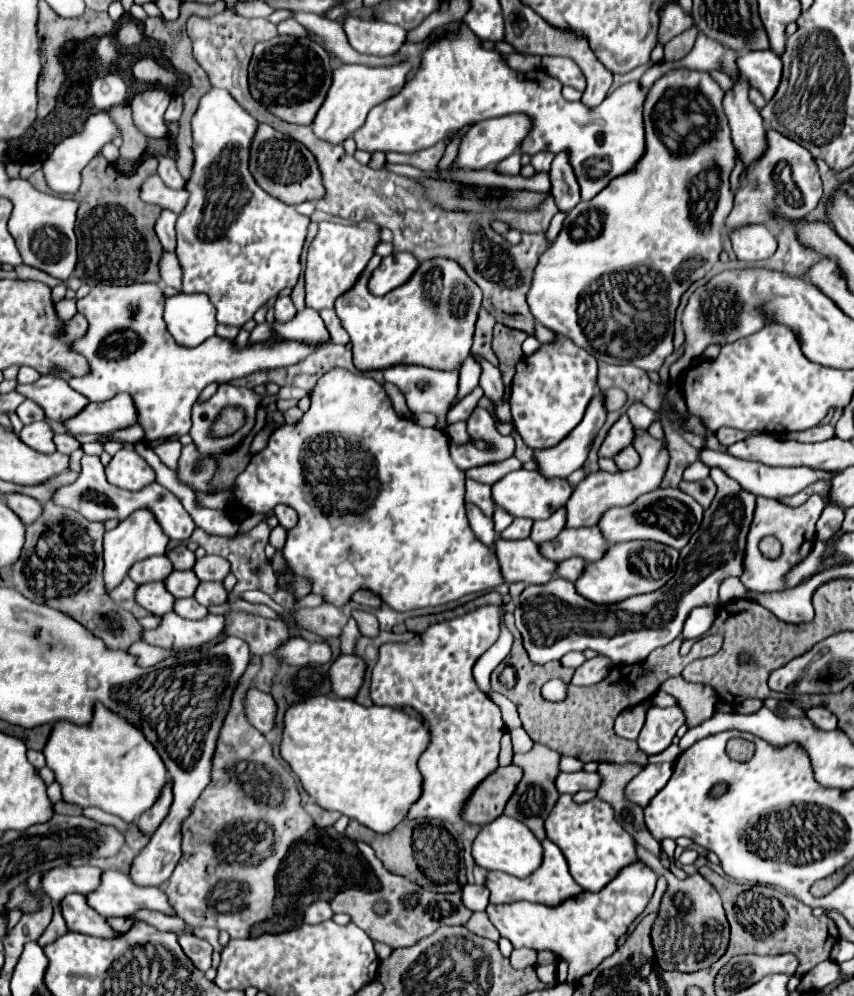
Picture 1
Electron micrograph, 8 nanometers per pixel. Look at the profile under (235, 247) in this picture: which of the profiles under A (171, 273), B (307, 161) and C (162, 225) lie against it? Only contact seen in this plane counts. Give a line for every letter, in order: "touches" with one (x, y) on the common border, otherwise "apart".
A: touches (181, 269)
B: touches (254, 178)
C: touches (175, 232)

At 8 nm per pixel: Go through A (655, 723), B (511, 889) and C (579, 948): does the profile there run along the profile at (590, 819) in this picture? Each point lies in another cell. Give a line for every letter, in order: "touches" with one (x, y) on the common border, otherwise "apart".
A: apart
B: touches (566, 863)
C: touches (611, 879)

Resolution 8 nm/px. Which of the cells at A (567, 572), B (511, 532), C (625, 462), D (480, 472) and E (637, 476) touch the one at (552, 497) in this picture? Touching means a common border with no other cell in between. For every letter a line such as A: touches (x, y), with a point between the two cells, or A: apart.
A: apart
B: touches (524, 517)
C: apart
D: touches (505, 475)
E: touches (569, 497)

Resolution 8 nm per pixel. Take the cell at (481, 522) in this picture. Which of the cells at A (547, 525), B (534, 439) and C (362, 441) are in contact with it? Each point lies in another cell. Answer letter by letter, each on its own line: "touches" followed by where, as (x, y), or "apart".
A: apart
B: apart
C: touches (473, 531)

